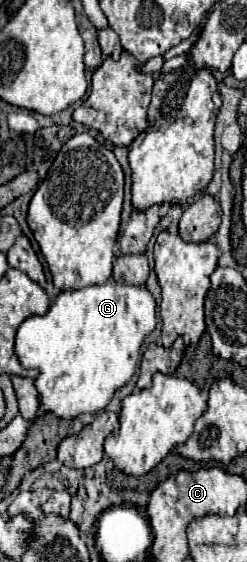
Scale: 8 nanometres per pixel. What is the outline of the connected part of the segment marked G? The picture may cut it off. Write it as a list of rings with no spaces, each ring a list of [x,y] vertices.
[[[108,280],[78,290],[62,290],[44,316],[30,316],[16,334],[16,354],[26,368],[36,368],[40,376],[34,380],[44,410],[60,418],[76,418],[84,412],[104,410],[112,394],[122,388],[136,372],[142,340],[156,328],[156,300],[150,290],[134,284]]]

